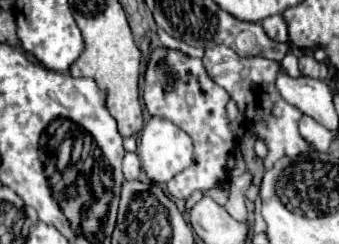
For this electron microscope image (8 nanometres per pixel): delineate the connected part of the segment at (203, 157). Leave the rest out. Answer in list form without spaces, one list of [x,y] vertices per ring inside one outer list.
[[[168,47],[152,49],[144,75],[142,99],[152,117],[172,121],[194,141],[192,165],[168,181],[168,193],[174,199],[188,199],[194,191],[208,191],[220,187],[228,179],[226,161],[236,147],[234,135],[230,131],[230,119],[226,113],[226,103],[230,101],[230,95],[226,89],[222,89],[210,79],[202,65],[202,59],[188,57],[182,51]]]

